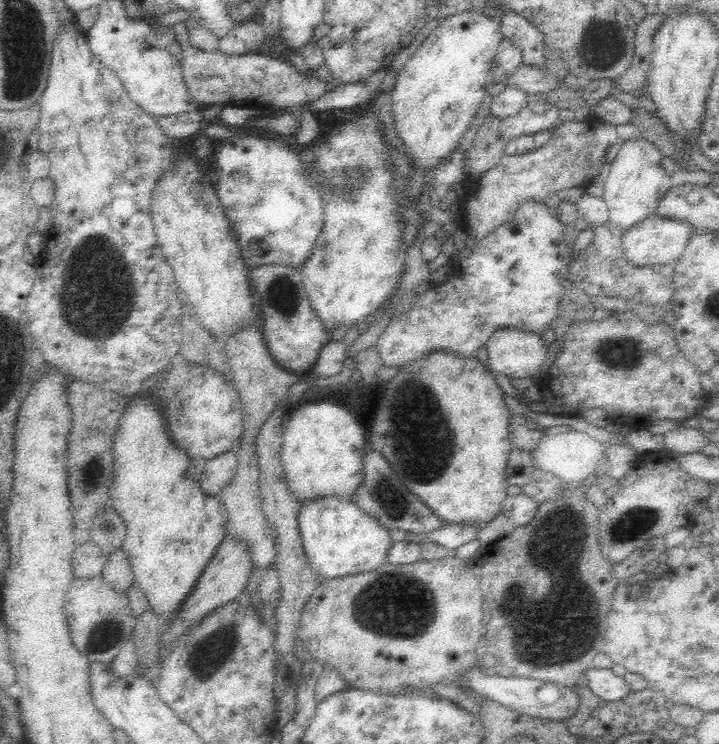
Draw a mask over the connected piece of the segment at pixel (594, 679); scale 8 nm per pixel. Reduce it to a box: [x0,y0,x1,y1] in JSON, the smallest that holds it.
[583,668,631,702]

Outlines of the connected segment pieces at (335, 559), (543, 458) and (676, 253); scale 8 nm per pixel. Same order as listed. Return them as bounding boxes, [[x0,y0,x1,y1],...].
[[296,496,393,579],[530,428,603,485],[621,215,697,266]]

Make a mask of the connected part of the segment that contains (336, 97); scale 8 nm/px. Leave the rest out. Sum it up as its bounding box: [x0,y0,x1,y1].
[307,83,377,112]

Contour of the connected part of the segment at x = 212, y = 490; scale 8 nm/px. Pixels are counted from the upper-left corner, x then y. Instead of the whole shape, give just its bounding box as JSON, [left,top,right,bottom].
[199,450,237,496]

